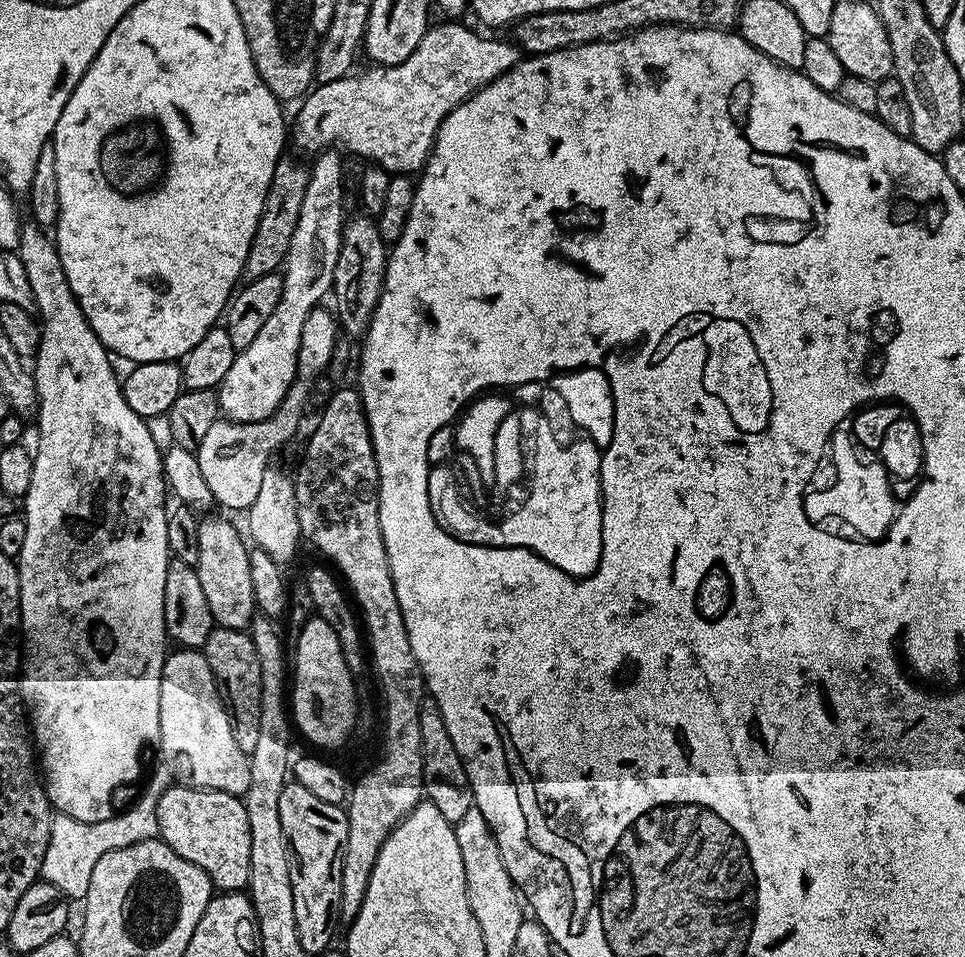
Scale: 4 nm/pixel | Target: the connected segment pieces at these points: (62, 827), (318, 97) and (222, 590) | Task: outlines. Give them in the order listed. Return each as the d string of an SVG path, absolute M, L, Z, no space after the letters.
M167 767L160 769L152 776L148 789L140 796L140 801L133 808L125 812L117 811L106 822L78 822L74 818L60 814L53 819L50 842L46 846L44 861L40 867L40 876L43 883L58 886L58 890L66 898L82 898L88 892L90 874L98 858L115 848L125 848L138 842L157 839L160 835L158 830L158 818L156 807L158 798L170 786L170 773Z
M446 22L450 24L433 23L429 27L428 33L422 38L422 42L418 42L418 50L414 50L414 54L410 54L410 58L406 58L406 62L395 64L393 68L384 68L383 71L376 70L376 73L364 72L361 76L357 74L349 74L338 78L334 82L326 82L325 84L316 84L303 97L302 103L299 105L300 113L296 116L296 125L291 125L290 140L297 144L304 152L312 152L311 154L319 153L321 150L328 150L335 146L337 149L345 150L349 148L356 156L361 156L362 159L368 160L373 165L385 168L390 174L416 174L423 169L428 162L428 154L432 151L432 143L436 141L436 135L440 129L440 123L450 115L453 110L473 96L480 88L485 88L491 80L496 80L503 76L506 70L510 70L522 58L522 52L519 47L511 39L508 40L487 40L484 36L479 36L476 32L471 32L462 22Z
M214 515L203 517L198 523L198 562L194 567L213 623L219 628L243 631L249 627L257 609L250 579L250 550L230 521Z

